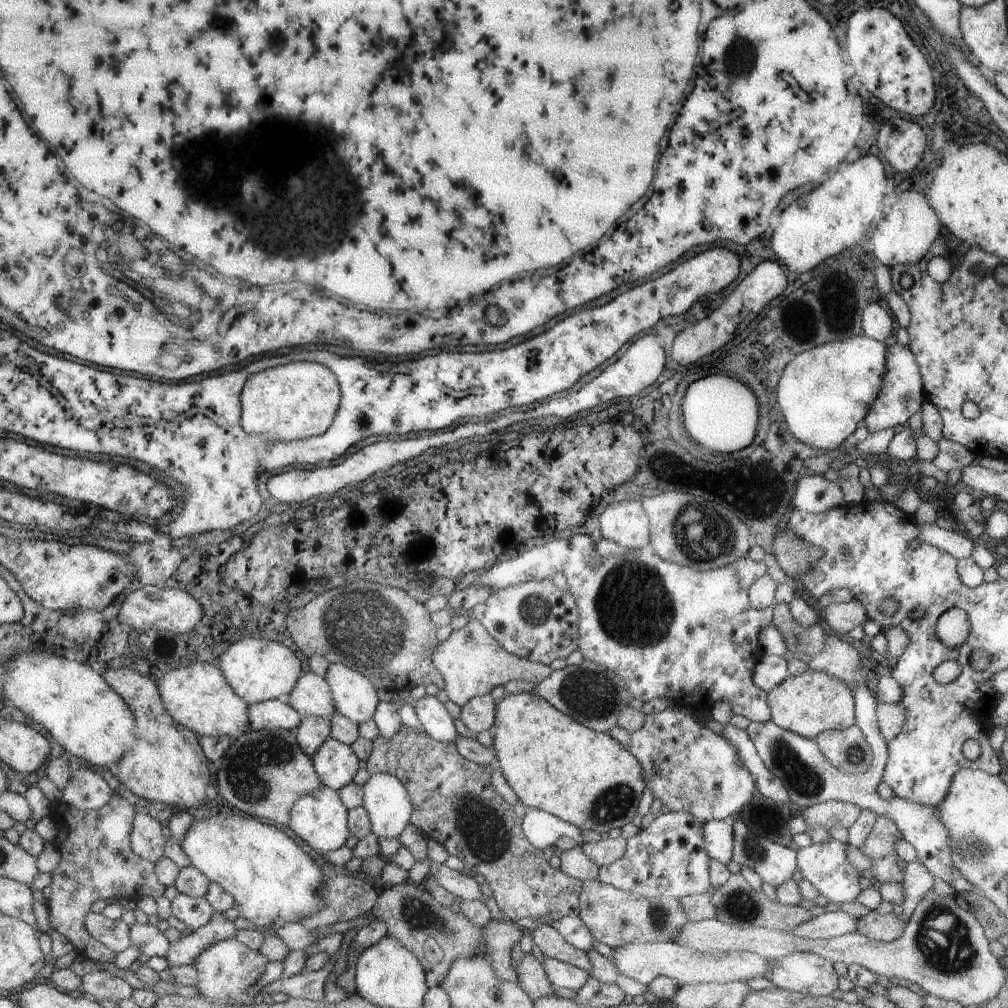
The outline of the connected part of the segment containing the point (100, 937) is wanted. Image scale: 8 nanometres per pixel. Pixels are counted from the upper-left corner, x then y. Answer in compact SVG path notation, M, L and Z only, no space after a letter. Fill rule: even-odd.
M88 911L83 918L83 928L93 940L97 940L113 954L119 954L130 946L129 928L119 919L111 920L105 918L101 913Z

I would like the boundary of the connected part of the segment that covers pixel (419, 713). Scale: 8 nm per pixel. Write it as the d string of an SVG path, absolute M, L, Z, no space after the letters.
M425 695L416 700L413 707L415 716L419 718L423 730L435 742L453 743L457 738L457 728L453 726L453 718L437 697Z

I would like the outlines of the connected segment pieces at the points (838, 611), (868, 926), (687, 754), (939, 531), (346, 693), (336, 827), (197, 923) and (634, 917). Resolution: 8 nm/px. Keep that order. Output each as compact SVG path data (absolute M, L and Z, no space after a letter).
M851 599L849 602L844 602L843 604L833 602L833 604L829 604L824 609L824 626L840 638L846 638L851 628L864 623L868 619L863 605L855 599Z
M871 910L857 919L855 931L871 941L887 942L899 938L905 925L905 918L901 914L895 916L889 913L883 916Z
M681 706L646 715L643 726L629 734L625 748L641 764L652 800L659 799L669 812L690 812L697 822L736 816L755 793L753 778L737 758L737 750Z
M918 524L917 530L919 530L918 539L920 541L927 542L939 550L944 550L955 560L967 558L973 552L975 542L959 530L945 530L936 524Z
M328 663L324 679L331 690L335 712L355 724L371 720L380 700L365 676L341 663Z
M321 783L321 786L309 794L301 794L299 798L295 798L295 802L291 804L289 814L289 829L313 848L317 853L322 854L331 852L345 844L349 834L347 828L347 812L335 789L329 788Z
M177 893L169 903L171 914L191 931L207 924L214 912L204 896L190 897Z
M598 879L584 880L578 898L578 917L594 939L611 949L623 942L659 943L669 942L687 922L679 899L643 898L636 894L621 892Z

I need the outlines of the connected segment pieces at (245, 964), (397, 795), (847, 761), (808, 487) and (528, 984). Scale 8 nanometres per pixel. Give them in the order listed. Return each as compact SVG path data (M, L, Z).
M233 938L219 940L209 948L201 950L195 962L191 964L197 970L197 995L209 998L219 1004L251 1004L252 997L247 996L246 989L259 980L268 960L258 951L251 950Z
M372 773L363 784L361 807L367 812L370 832L376 838L398 838L409 823L409 793L392 774Z
M857 725L843 730L826 730L815 735L819 752L841 772L861 774L872 763L869 741Z
M805 474L797 481L792 508L817 514L824 510L841 507L841 488L819 474Z
M531 953L524 954L517 960L515 973L519 988L533 1001L541 996L552 996L554 986L547 980L545 971Z

